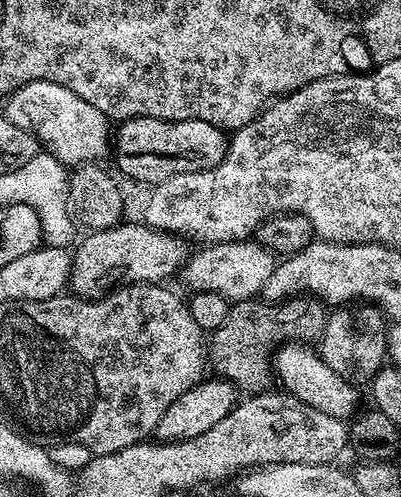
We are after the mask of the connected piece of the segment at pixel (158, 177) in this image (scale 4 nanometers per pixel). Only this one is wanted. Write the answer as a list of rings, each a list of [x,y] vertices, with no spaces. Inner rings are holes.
[[[132,117],[114,133],[116,165],[128,177],[145,181],[148,187],[160,184],[174,175],[206,171],[218,167],[228,153],[229,138],[225,130],[201,121],[167,121],[153,117]]]

